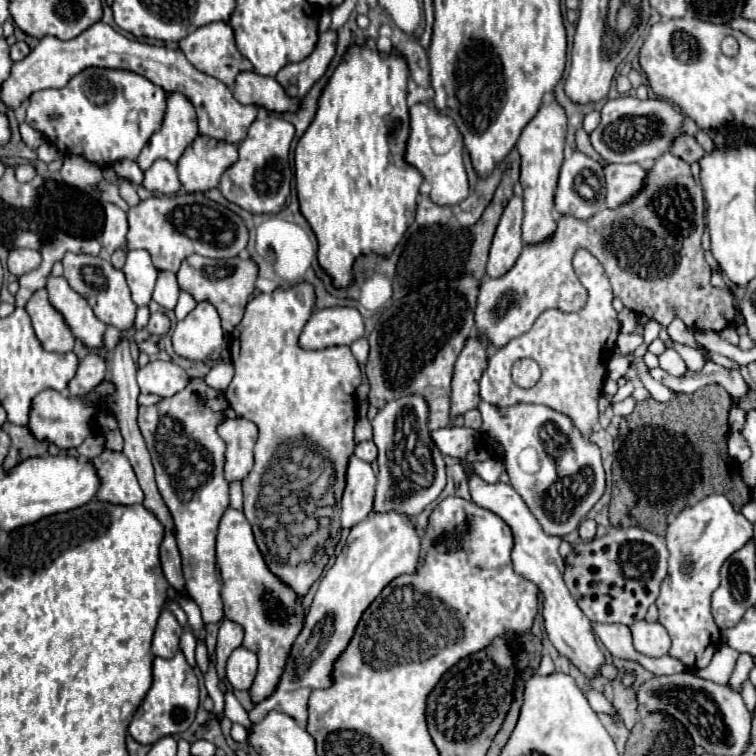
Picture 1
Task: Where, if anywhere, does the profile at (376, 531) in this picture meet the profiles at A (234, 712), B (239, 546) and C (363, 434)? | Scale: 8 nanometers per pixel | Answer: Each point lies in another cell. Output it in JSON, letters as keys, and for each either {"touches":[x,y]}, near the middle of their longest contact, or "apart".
{"A":{"touches":[249,718]},"B":{"touches":[286,662]},"C":"apart"}

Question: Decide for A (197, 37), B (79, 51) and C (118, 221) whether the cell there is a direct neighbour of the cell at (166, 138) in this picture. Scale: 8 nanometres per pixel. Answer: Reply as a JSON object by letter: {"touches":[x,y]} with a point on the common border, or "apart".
{"A":"apart","B":{"touches":[192,106]},"C":"apart"}

